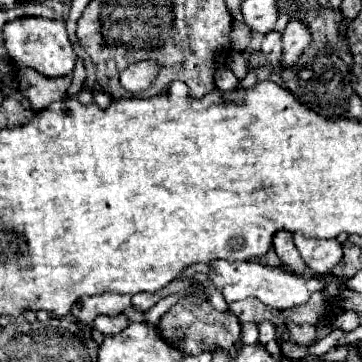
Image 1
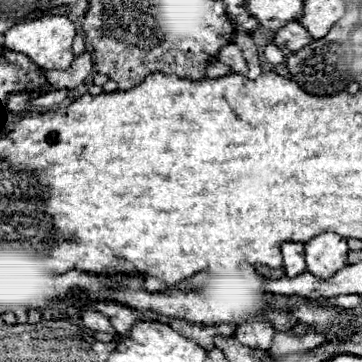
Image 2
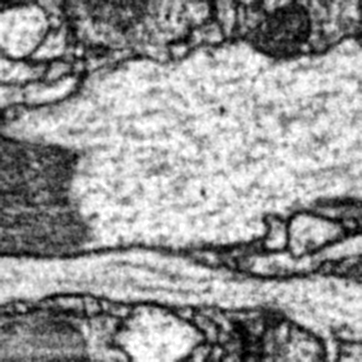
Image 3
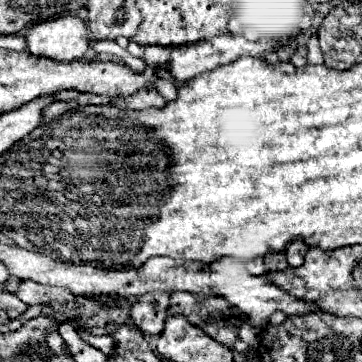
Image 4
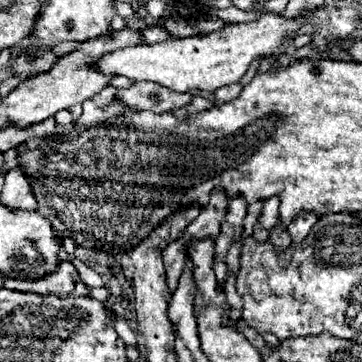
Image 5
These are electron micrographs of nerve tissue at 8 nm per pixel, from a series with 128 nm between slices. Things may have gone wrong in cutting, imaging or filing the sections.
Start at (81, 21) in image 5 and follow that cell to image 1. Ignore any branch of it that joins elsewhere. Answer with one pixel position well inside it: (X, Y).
(38, 43)

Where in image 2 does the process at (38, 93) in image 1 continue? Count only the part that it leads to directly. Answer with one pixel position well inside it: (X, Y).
(81, 68)

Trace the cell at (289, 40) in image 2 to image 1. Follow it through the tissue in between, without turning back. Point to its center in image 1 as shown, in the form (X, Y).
(272, 46)

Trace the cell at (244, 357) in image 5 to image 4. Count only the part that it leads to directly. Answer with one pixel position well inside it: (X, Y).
(181, 341)

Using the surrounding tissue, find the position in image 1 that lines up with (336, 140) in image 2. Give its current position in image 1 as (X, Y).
(338, 142)

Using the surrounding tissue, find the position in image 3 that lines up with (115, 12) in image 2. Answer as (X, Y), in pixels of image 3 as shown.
(82, 0)

